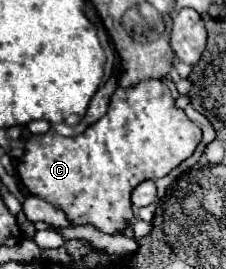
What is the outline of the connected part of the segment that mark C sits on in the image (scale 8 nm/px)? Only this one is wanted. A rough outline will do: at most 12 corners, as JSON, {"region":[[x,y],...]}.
{"region":[[162,80],[118,88],[80,136],[50,128],[16,172],[74,226],[122,234],[130,194],[200,130]]}

